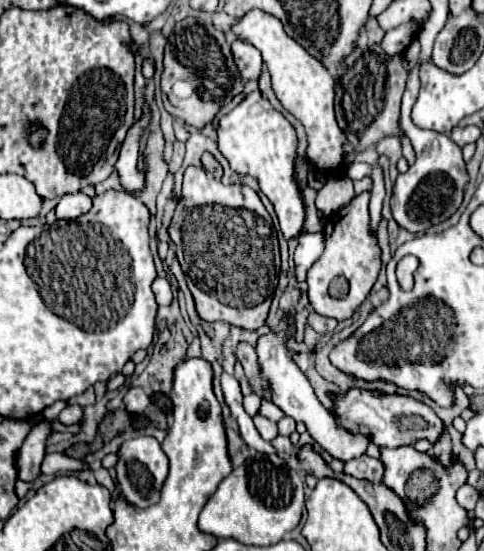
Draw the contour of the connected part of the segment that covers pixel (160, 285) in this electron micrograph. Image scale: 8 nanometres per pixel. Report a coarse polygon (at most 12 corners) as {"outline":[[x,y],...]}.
{"outline":[[164,276],[154,280],[156,302],[160,306],[172,302],[172,290]]}

